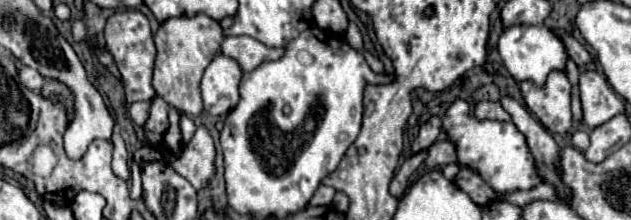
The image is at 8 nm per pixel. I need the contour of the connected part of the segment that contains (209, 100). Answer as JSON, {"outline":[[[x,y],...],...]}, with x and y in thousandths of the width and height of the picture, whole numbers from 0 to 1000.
{"outline":[[[350,241],[341,250],[319,368],[322,495],[334,523],[363,514],[379,459],[382,341],[385,323],[372,268]]]}

